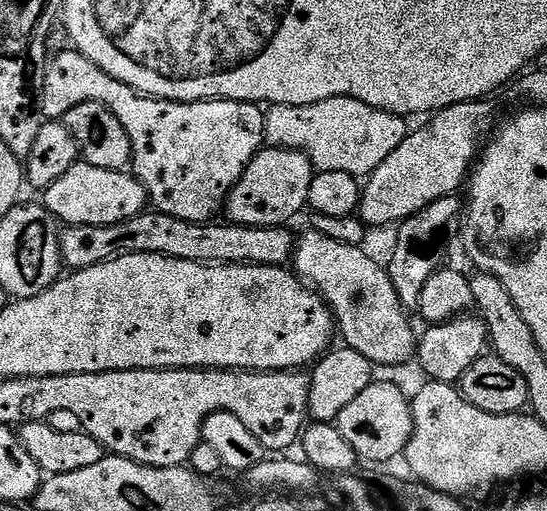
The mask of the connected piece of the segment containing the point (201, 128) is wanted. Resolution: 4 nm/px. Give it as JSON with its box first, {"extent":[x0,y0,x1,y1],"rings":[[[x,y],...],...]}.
{"extent":[40,50,265,224],"rings":[[[75,50],[60,52],[45,63],[44,75],[40,81],[40,114],[45,121],[59,121],[74,106],[82,102],[102,102],[122,122],[122,130],[132,143],[132,162],[130,171],[148,191],[148,199],[155,211],[182,218],[195,224],[209,223],[221,215],[222,205],[228,198],[228,192],[242,178],[246,166],[265,147],[264,114],[259,104],[247,104],[245,100],[158,100],[154,96],[142,96],[126,82],[118,82],[106,70],[94,66],[90,58]]]}

